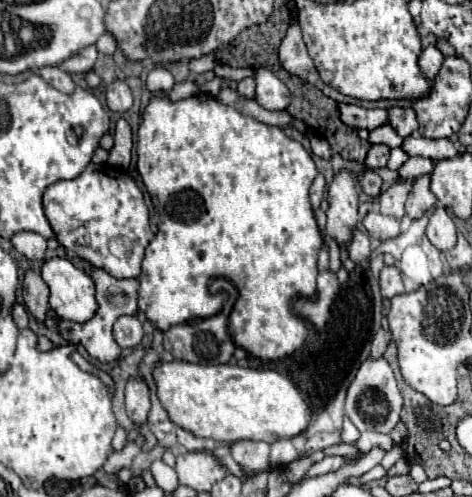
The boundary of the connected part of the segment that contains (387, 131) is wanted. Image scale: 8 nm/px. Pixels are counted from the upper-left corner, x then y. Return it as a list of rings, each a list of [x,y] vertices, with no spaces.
[[[384,125],[384,127],[376,127],[376,131],[370,131],[370,143],[382,143],[382,145],[388,145],[388,147],[400,147],[402,143],[402,137],[396,135],[396,131],[392,131],[390,125]]]

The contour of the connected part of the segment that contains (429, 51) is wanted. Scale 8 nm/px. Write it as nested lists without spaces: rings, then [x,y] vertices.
[[[434,45],[426,47],[420,53],[420,73],[424,77],[428,77],[428,79],[434,79],[438,69],[440,69],[440,65],[442,65],[442,61],[444,61],[444,55]]]

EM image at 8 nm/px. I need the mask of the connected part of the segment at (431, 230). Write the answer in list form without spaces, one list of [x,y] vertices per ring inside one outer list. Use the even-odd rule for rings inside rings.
[[[444,207],[436,209],[430,215],[430,221],[426,227],[426,237],[440,251],[448,251],[456,245],[456,227],[454,227],[450,213]]]

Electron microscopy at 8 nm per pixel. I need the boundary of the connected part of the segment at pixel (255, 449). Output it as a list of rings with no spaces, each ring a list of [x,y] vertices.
[[[236,441],[230,445],[230,453],[246,473],[258,475],[268,467],[270,445],[260,441]]]

